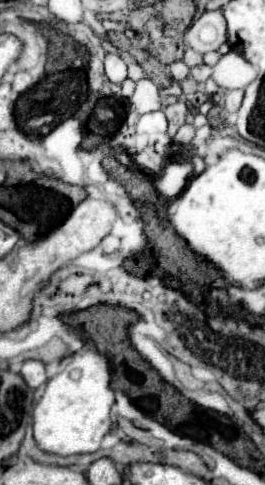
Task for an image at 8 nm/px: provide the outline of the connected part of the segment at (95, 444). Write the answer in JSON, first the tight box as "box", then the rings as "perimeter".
{"box":[34,349,114,455],"perimeter":[[[88,349],[82,355],[70,357],[62,371],[46,383],[42,399],[34,407],[34,439],[42,451],[56,455],[94,453],[100,449],[102,437],[112,429],[110,409],[114,391],[110,387],[110,359]]]}

